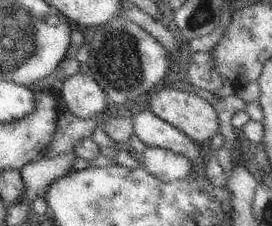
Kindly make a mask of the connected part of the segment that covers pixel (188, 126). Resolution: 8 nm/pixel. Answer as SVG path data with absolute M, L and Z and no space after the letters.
M165 85L149 99L150 110L201 146L219 133L216 109L194 92Z

